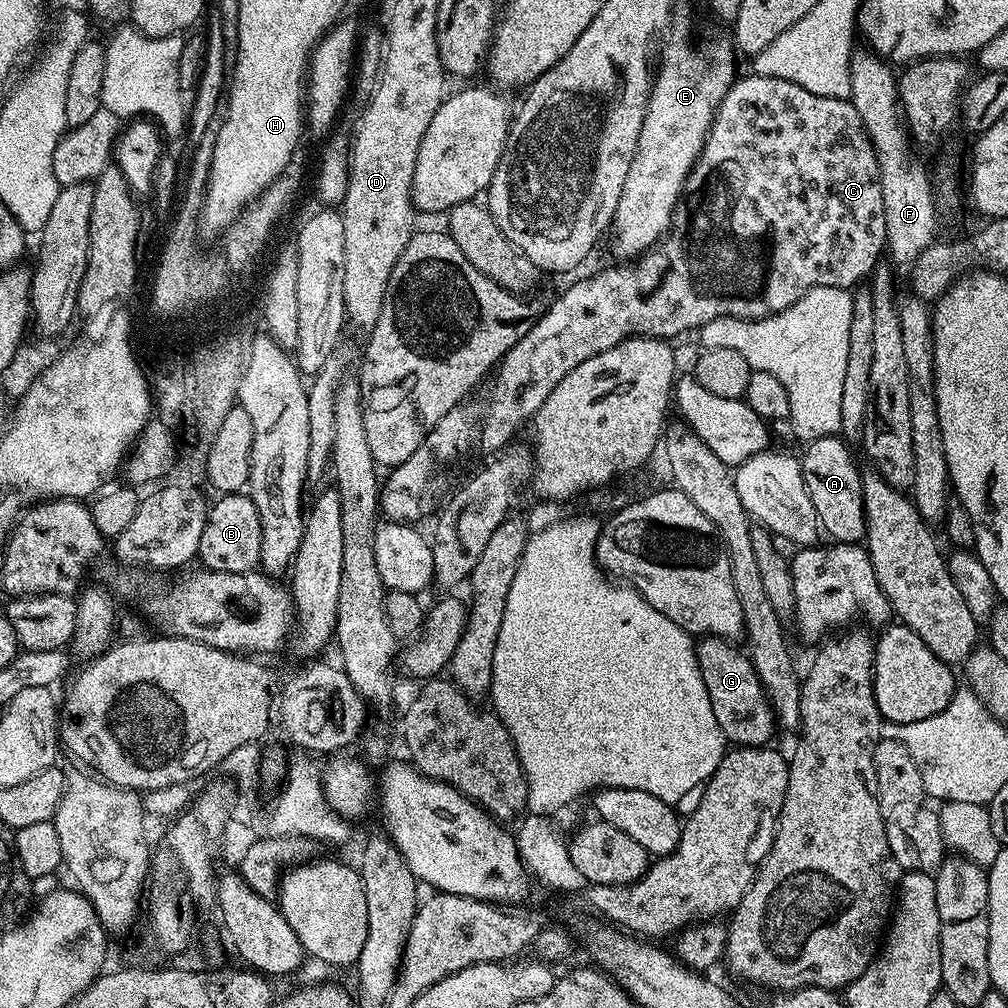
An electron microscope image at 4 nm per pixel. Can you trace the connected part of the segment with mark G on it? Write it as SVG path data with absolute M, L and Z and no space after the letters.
M723 636L699 637L695 641L698 670L702 670L702 682L706 682L706 694L710 694L725 741L732 746L764 746L771 741L772 731L777 731L776 715L751 660L732 644Z

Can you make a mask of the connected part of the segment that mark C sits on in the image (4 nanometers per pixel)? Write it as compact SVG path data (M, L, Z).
M755 74L741 75L731 86L716 111L716 117L708 137L704 143L704 149L700 152L696 164L692 167L692 173L684 184L682 202L676 206L676 214L672 218L670 231L659 242L652 245L647 252L631 262L624 262L621 268L604 268L601 272L593 274L589 280L576 280L545 312L539 313L538 319L532 328L513 346L508 353L501 358L494 375L491 377L492 385L488 388L488 397L484 401L468 404L462 402L450 414L434 426L426 434L422 446L406 458L406 462L397 464L387 473L388 481L383 481L382 491L378 497L378 508L381 513L388 515L392 522L420 522L424 515L435 509L436 495L440 492L438 482L444 466L451 462L455 456L464 456L475 448L481 448L487 454L495 454L505 447L513 439L512 436L520 427L527 425L533 414L546 402L550 390L574 370L586 358L594 358L614 346L618 342L627 340L629 336L642 335L653 338L673 338L683 332L699 330L706 322L710 322L719 316L733 316L743 320L760 320L773 312L781 312L790 307L798 298L805 296L812 288L822 286L834 286L835 288L855 289L859 280L869 275L875 269L881 259L880 251L885 251L888 235L886 234L886 218L884 217L884 203L882 202L882 182L880 181L880 166L876 157L876 150L872 145L872 139L868 136L866 126L858 114L858 110L852 105L851 99L839 100L838 98L826 98L818 94L810 94L810 90L802 90L794 82L786 82L782 78L770 78L769 76L757 76Z

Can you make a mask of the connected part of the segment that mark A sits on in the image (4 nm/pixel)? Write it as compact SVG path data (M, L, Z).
M839 435L818 436L815 440L807 441L804 456L799 457L802 478L806 482L806 490L810 494L810 502L814 502L816 518L825 533L832 535L831 539L837 544L860 544L865 539L862 472L856 469L852 461L852 452L847 448Z

